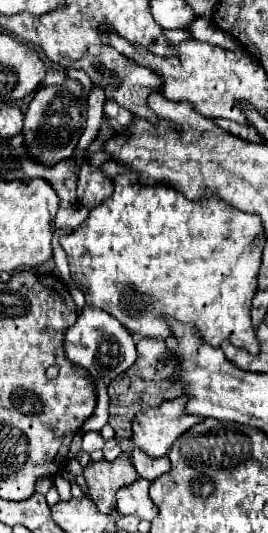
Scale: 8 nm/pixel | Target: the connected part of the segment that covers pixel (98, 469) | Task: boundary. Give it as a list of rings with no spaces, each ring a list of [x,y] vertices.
[[[121,453],[113,463],[97,461],[83,469],[87,481],[87,495],[93,499],[101,513],[115,509],[115,493],[123,485],[131,485],[137,479],[137,471],[127,453]]]

